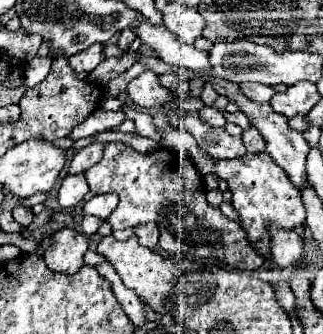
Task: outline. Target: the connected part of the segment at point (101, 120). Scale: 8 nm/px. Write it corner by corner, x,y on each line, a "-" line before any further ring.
99,109
95,111
93,115
89,115
89,119
83,123
83,125
77,125
75,131
69,135
71,139
81,139
81,137
89,137
93,133
101,133
101,131
107,131
119,123
125,121
125,115
123,111
105,111
105,109

